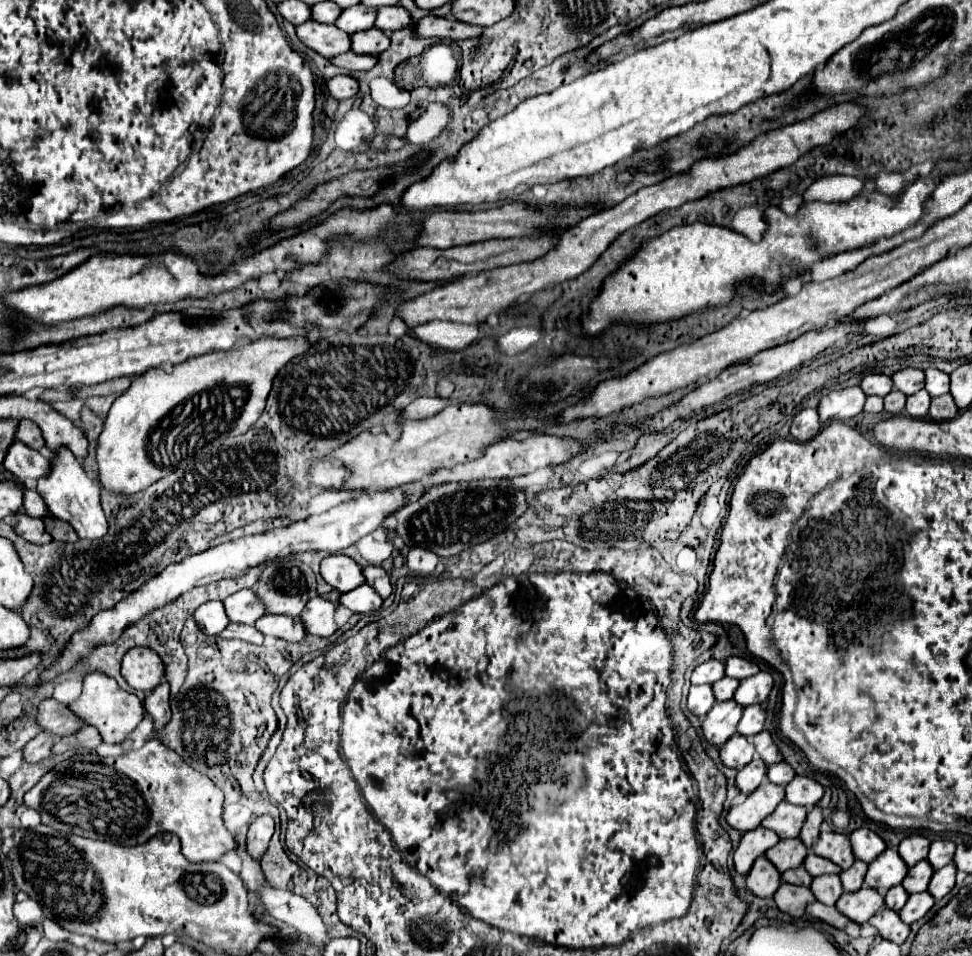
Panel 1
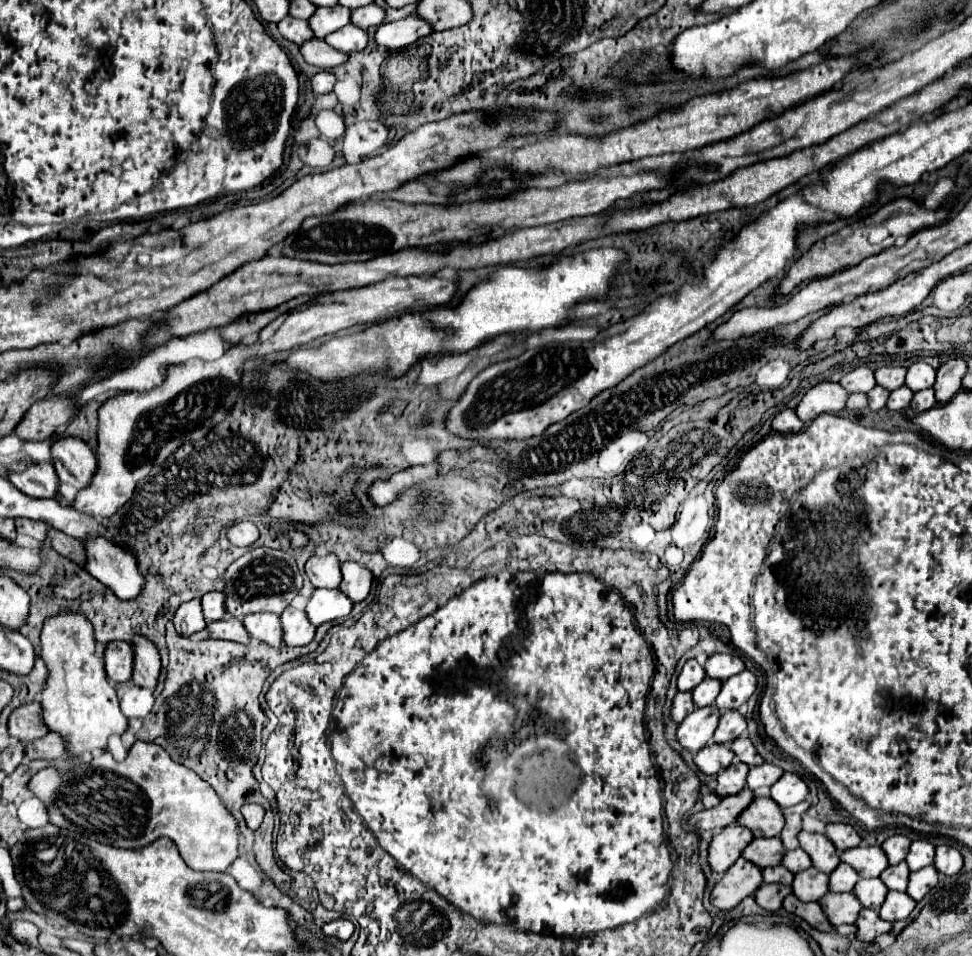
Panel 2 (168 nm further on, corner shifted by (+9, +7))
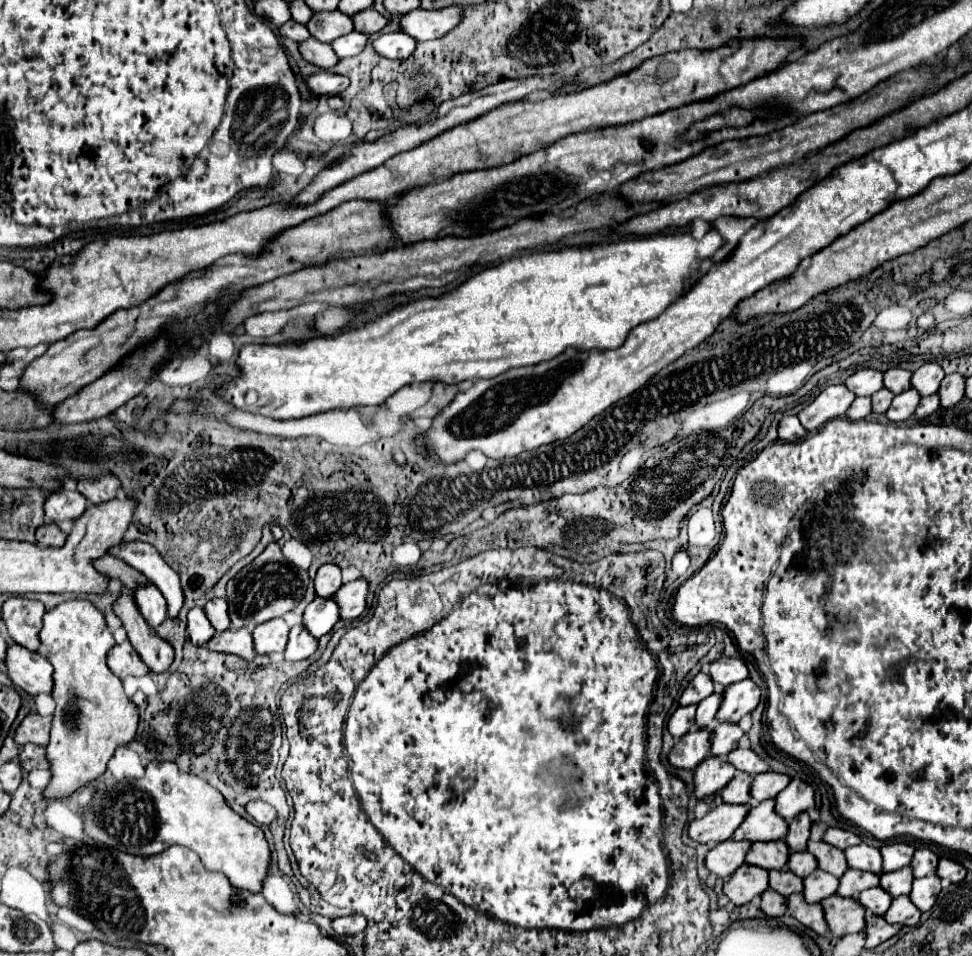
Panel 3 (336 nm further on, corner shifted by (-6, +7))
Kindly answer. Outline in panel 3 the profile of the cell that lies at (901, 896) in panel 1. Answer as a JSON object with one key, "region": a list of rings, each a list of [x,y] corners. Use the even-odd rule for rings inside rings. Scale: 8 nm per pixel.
{"region":[[[880,886],[868,888],[868,890],[864,890],[860,894],[860,904],[864,904],[866,910],[872,912],[872,914],[880,914],[880,916],[886,914],[890,902],[892,902],[892,896],[884,888],[880,888]]]}

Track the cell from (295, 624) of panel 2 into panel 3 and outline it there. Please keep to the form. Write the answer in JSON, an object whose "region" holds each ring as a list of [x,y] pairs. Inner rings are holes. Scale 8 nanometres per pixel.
{"region":[[[296,624],[292,626],[290,630],[290,640],[288,640],[288,646],[286,646],[286,660],[304,660],[308,656],[312,656],[318,648],[318,638],[312,638],[308,634],[308,630],[304,630],[304,624]]]}

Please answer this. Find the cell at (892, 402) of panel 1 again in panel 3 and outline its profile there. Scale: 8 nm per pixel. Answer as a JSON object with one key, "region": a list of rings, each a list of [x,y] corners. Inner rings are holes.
{"region":[[[888,388],[878,390],[878,392],[872,396],[874,412],[886,412],[886,410],[888,410],[888,406],[892,404],[892,400],[894,400],[894,394],[892,394]]]}

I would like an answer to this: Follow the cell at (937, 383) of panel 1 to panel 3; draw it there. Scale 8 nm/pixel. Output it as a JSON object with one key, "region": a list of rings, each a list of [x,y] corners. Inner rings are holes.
{"region":[[[926,362],[912,374],[912,388],[916,388],[920,396],[930,396],[938,392],[944,376],[946,374],[938,362]]]}

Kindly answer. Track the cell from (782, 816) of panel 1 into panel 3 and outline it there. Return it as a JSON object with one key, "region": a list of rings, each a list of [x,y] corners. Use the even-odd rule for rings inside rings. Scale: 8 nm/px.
{"region":[[[764,800],[756,808],[752,808],[748,812],[748,818],[734,832],[734,838],[750,842],[782,840],[784,834],[788,834],[788,822],[784,822],[784,818],[776,814],[774,804],[774,800]]]}

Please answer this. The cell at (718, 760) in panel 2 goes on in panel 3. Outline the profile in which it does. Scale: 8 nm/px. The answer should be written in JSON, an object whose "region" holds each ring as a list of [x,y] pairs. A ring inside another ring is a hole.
{"region":[[[708,756],[694,770],[694,784],[696,784],[694,794],[698,798],[706,798],[706,796],[722,790],[732,780],[734,774],[736,774],[734,766],[728,766],[728,762],[720,760],[716,756]]]}

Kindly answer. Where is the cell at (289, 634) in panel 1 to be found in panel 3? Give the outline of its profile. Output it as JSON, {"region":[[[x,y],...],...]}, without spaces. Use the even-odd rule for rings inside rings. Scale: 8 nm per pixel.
{"region":[[[274,618],[264,622],[262,626],[254,628],[254,648],[258,654],[272,654],[272,652],[284,652],[284,646],[288,642],[288,624],[282,618]]]}

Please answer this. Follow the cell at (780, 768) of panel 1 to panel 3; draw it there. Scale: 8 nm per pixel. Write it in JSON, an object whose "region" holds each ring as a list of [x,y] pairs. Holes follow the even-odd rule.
{"region":[[[764,772],[764,774],[758,774],[752,782],[752,790],[750,790],[750,796],[756,800],[756,802],[762,802],[762,800],[768,800],[768,798],[776,798],[778,792],[782,792],[790,782],[790,776],[788,774],[780,774],[780,772]]]}

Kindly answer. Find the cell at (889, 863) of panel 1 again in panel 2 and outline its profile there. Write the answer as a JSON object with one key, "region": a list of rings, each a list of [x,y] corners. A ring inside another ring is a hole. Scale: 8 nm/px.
{"region":[[[857,846],[853,850],[843,850],[839,858],[841,862],[853,866],[861,878],[879,878],[889,866],[885,852],[879,846]]]}

